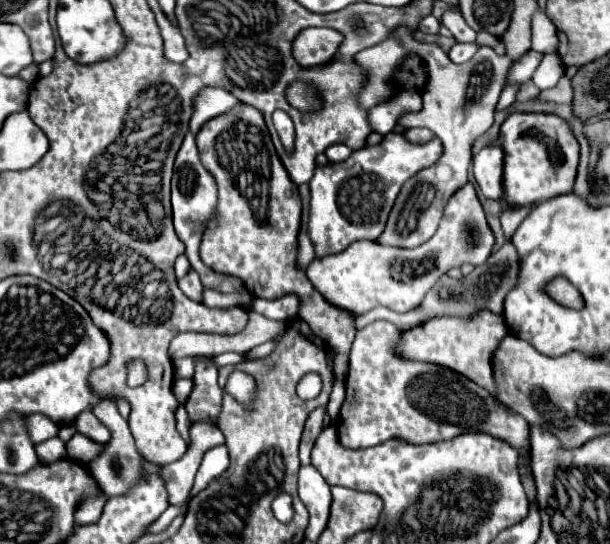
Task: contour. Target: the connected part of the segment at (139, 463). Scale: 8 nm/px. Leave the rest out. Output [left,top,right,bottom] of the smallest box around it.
[89,406,147,496]

